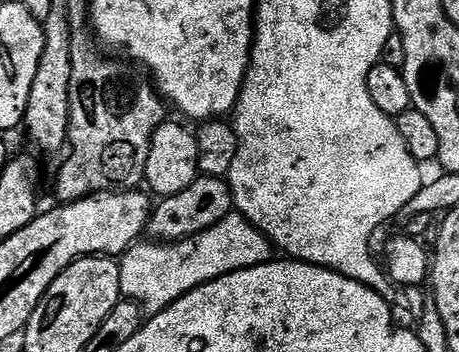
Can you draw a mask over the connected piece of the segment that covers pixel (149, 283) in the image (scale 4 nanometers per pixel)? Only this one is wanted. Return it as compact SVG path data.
M235 212L227 214L218 224L192 238L167 244L156 240L147 241L134 244L124 251L119 264L121 295L127 301L138 303L148 312L164 310L202 284L218 280L230 272L261 266L274 254L268 235Z

